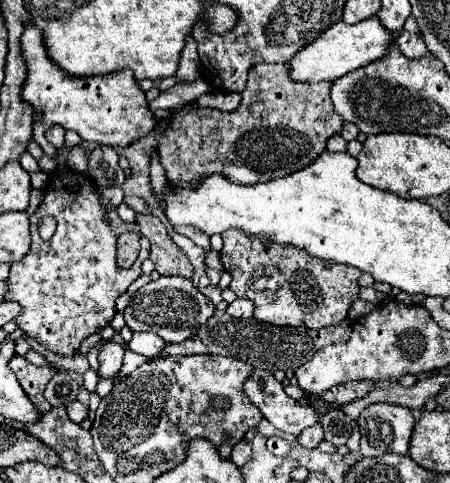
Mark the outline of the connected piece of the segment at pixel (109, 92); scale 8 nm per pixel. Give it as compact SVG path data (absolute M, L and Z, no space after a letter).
M36 26L26 28L20 42L26 64L30 68L30 76L26 78L24 88L26 102L34 104L34 110L44 112L42 122L34 122L34 140L47 156L56 157L55 147L45 139L46 130L54 124L60 124L64 130L78 132L82 140L108 146L130 146L132 142L154 130L154 114L130 68L106 76L72 78L64 76L64 72L58 72L58 68L50 64L50 58L46 56L46 48L42 44L42 32Z

